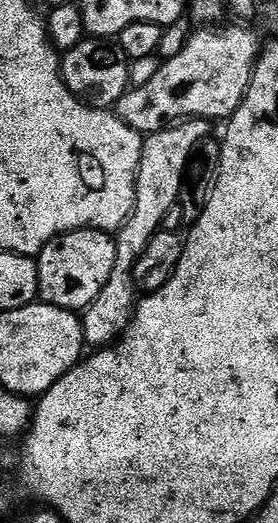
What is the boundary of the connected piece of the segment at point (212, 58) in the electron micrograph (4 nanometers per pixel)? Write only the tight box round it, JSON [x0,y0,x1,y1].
[114,26,262,137]

